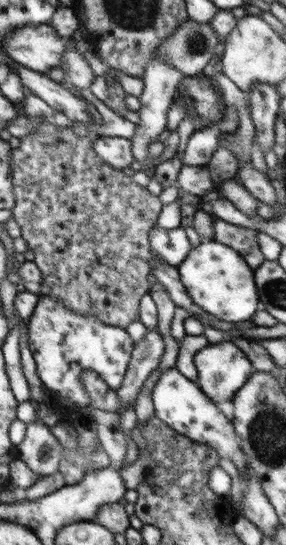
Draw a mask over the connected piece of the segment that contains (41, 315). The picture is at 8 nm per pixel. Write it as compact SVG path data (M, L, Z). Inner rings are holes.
M42 296L30 318L26 321L29 349L37 372L45 388L52 392L55 402L66 406L80 406L81 413L90 413L90 393L83 389L83 370L94 370L111 389L120 389L130 368L134 341L130 334L118 326L104 323L98 315L79 314L67 304L52 297Z

